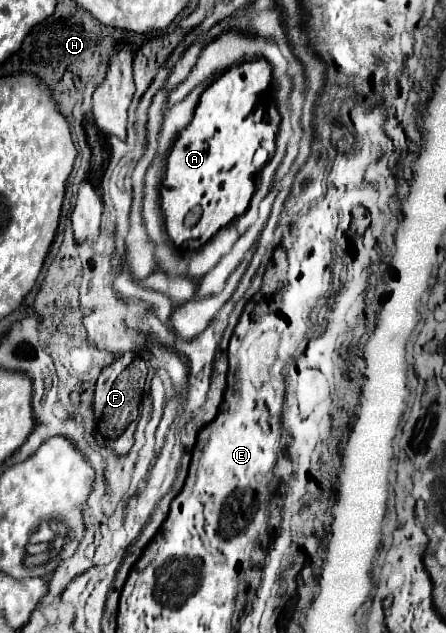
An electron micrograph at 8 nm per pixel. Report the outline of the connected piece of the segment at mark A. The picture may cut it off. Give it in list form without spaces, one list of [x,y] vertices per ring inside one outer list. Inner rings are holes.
[[[259,59],[227,69],[201,93],[191,123],[177,135],[159,189],[165,231],[177,249],[199,249],[219,229],[247,211],[257,179],[253,155],[263,147],[269,157],[273,157],[275,135],[281,119],[275,103],[267,99],[269,85],[271,67],[267,61]],[[195,205],[203,207],[203,215],[193,229],[187,229],[183,219]]]

